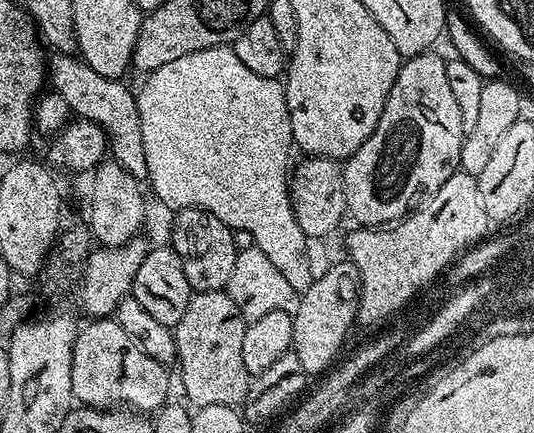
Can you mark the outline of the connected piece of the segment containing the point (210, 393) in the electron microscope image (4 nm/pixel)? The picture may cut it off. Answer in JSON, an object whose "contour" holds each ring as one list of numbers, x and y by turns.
{"contour":[[226,289,192,293,189,308,185,308,185,316,181,316,179,323,173,327,179,378,187,393,186,401,192,407,209,404,238,407,246,398,249,375,245,359,241,357,241,347,245,341,247,324]]}

